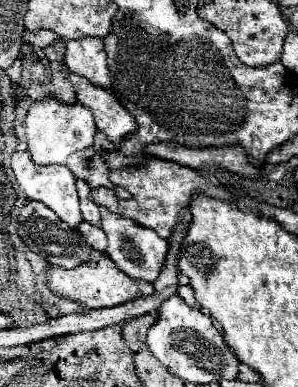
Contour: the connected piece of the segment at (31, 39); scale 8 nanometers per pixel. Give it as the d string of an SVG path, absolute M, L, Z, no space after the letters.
M40 29L40 31L36 31L34 35L32 35L32 33L24 33L24 39L26 39L28 43L32 43L34 47L44 49L44 47L48 47L48 43L56 43L56 39L60 39L60 37L58 37L54 31Z

